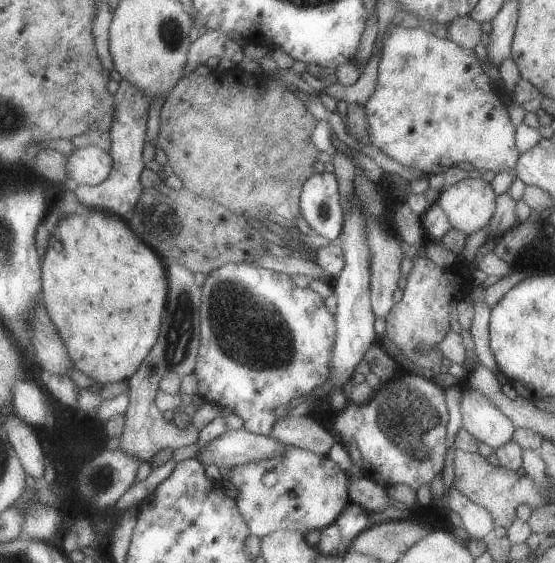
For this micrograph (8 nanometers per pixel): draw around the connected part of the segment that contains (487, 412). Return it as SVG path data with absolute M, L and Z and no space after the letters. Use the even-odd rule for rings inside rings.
M465 389L460 402L462 429L493 451L512 439L514 426L496 406L475 391Z

